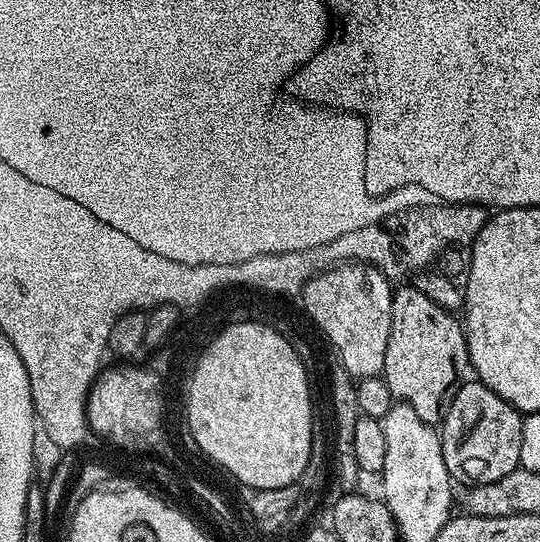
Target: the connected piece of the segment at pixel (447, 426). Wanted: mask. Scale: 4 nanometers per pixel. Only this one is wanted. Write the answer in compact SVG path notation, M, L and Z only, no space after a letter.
M478 381L464 382L441 424L445 465L452 480L460 479L463 485L492 483L516 471L521 457L522 420L523 415L497 397L493 389Z

